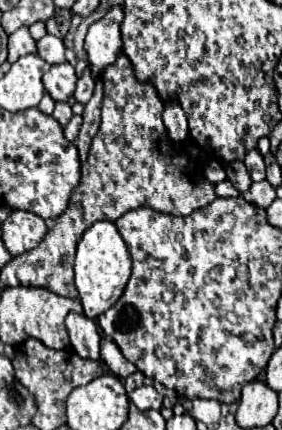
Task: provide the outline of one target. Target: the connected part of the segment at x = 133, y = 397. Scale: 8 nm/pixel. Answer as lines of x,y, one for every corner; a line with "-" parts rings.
148,385
136,387
134,391
128,393
128,397
140,411
148,411
148,409
160,411
162,409
162,393
156,387
148,387

